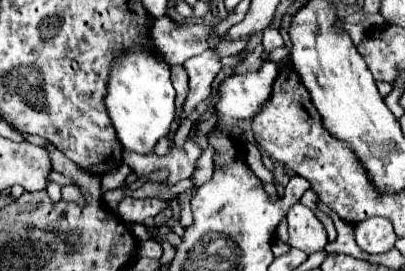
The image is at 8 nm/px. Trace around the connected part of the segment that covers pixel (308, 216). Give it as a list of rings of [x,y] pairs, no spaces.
[[[296,203],[288,215],[288,245],[294,249],[300,249],[304,253],[324,251],[328,239],[324,235],[324,227],[320,227],[320,221],[316,215],[304,207],[302,203]]]

